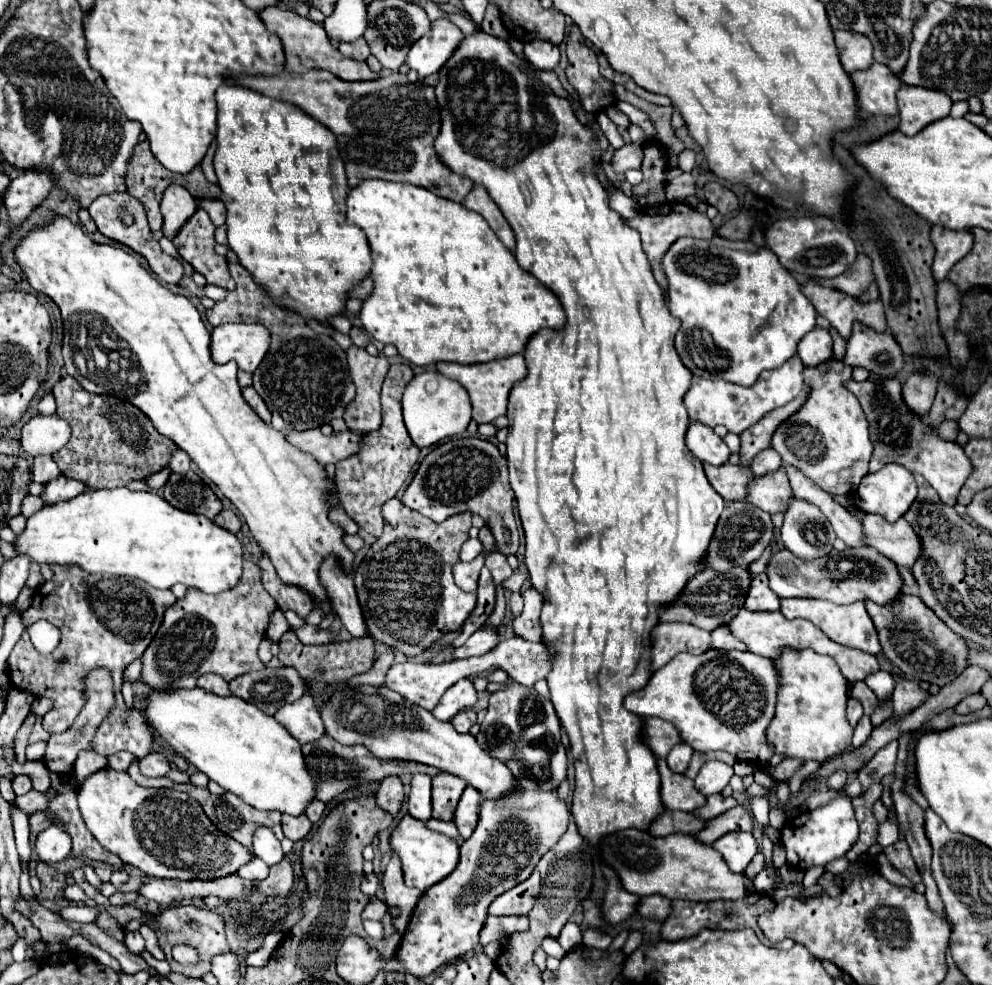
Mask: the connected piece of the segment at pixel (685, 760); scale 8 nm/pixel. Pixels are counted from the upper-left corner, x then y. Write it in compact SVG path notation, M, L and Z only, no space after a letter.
M683 742L683 744L675 746L675 748L669 752L669 756L667 756L667 766L669 766L673 772L683 774L683 772L687 770L687 766L689 766L691 754L693 754L693 748Z

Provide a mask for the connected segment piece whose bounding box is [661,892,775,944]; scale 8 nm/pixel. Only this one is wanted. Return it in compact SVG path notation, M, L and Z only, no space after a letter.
M751 892L741 900L735 902L711 902L711 904L703 904L703 902L685 902L685 900L675 900L673 902L673 912L667 918L667 922L663 924L663 938L673 942L673 940L685 940L691 936L697 936L703 928L711 928L711 930L739 930L739 928L751 928L757 932L757 936L761 938L761 942L769 942L759 926L757 926L757 918L767 912L773 910L775 902L767 896L767 894L759 894L759 892Z

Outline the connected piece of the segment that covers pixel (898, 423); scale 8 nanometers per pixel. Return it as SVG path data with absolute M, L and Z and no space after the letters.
M891 378L885 382L877 380L865 380L865 382L847 382L845 384L859 400L861 408L867 414L869 420L869 432L871 442L875 446L869 472L877 472L885 464L901 464L909 468L911 472L919 472L939 494L939 498L955 506L961 486L965 484L967 476L971 476L971 460L963 452L963 448L957 442L943 442L937 432L929 430L919 416L915 416L903 402L901 396L901 384L899 380Z

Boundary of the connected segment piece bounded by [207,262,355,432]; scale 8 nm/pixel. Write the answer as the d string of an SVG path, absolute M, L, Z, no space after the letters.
M229 262L229 272L237 282L237 288L207 310L207 322L213 326L225 322L267 326L271 348L253 372L253 386L273 414L271 426L283 432L309 430L319 428L333 418L341 418L347 404L355 398L355 384L349 376L345 350L341 350L333 338L313 332L301 318L289 312L283 314L281 308L267 300L261 286L253 284L251 274L247 274L241 264Z

